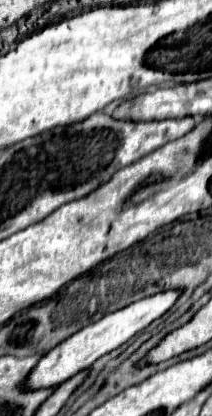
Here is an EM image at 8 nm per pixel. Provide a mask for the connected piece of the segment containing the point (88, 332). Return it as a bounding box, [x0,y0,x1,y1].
[21,290,179,390]

